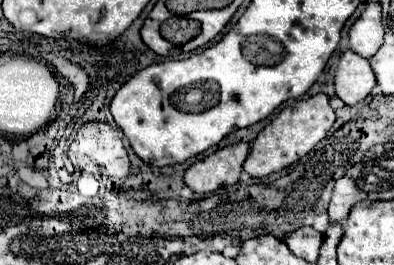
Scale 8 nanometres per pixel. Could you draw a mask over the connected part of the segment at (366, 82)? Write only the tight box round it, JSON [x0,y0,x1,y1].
[334,50,376,106]

